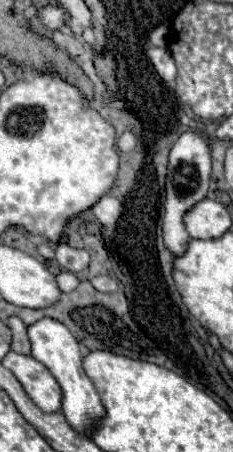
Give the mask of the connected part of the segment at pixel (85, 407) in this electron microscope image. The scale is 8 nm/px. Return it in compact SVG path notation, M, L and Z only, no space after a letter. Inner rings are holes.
M43 318L39 322L35 322L33 326L29 326L29 338L31 338L31 354L33 358L37 358L41 364L47 366L47 370L55 376L55 380L59 382L61 390L63 390L63 414L69 420L69 424L73 424L73 428L77 428L77 432L81 432L83 436L91 436L97 420L101 420L105 416L105 408L99 400L99 394L93 386L93 382L89 380L89 376L85 376L85 370L81 366L81 352L79 352L79 344L73 338L73 334L57 320L53 318Z

